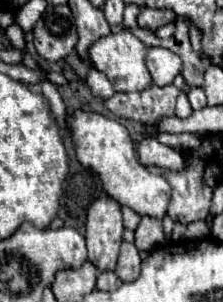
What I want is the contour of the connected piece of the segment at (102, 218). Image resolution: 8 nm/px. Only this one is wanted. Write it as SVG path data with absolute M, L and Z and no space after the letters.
M99 197L91 203L85 223L85 241L89 251L89 261L99 271L111 271L117 265L123 219L121 205L111 197Z

